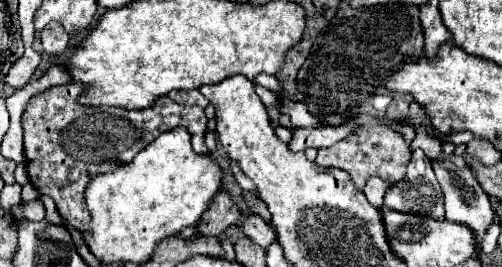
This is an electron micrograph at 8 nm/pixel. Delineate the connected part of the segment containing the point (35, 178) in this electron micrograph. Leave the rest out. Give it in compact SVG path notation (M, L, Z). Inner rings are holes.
M68 83L50 87L40 95L30 97L24 115L24 157L30 183L44 195L50 195L60 217L76 229L88 229L88 209L84 209L84 185L98 173L110 173L120 167L122 151L144 149L160 131L186 127L192 133L206 131L206 115L200 107L180 109L166 95L156 99L150 109L126 111L116 107L84 107L76 101L82 85Z

